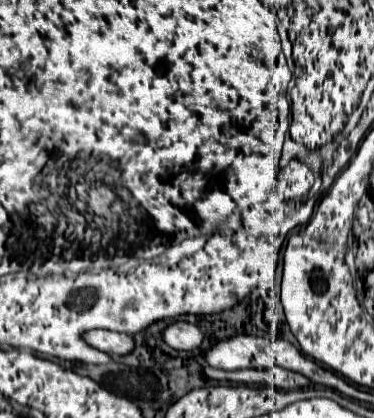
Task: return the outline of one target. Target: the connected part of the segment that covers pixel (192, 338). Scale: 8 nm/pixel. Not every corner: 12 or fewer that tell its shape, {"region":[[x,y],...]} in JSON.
{"region":[[173,322],[163,340],[175,350],[197,350],[203,332],[189,322]]}

